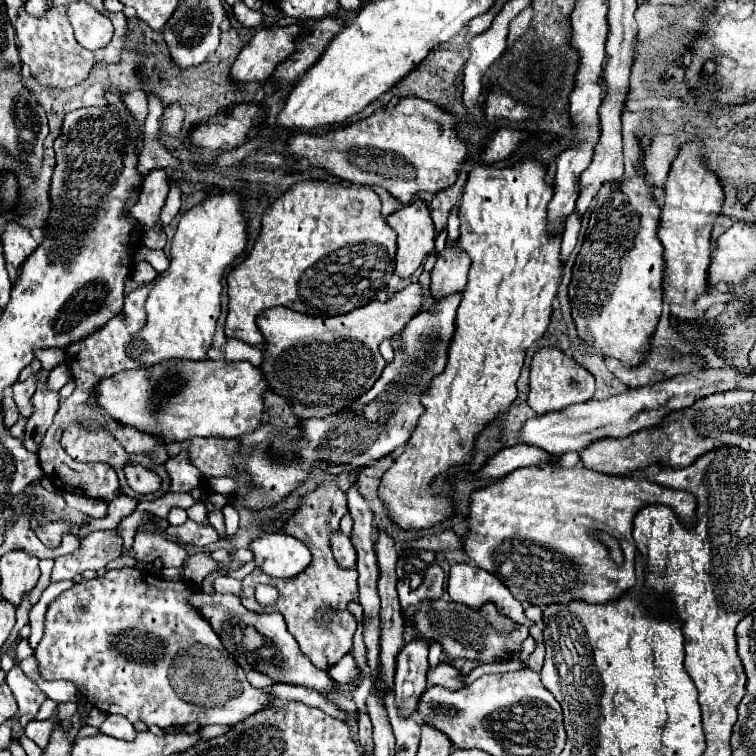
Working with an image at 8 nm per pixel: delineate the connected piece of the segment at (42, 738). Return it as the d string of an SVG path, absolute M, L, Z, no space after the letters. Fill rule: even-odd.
M54 716L48 718L48 720L44 720L44 722L32 720L32 722L26 724L24 734L26 734L30 740L34 740L40 748L46 748L46 744L48 744L48 740L50 740L50 734L52 734L52 728L54 728L54 726L56 726L56 718L54 718Z

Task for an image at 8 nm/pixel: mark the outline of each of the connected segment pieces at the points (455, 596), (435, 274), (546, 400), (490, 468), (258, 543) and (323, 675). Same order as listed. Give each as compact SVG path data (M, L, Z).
M454 564L450 568L448 594L452 600L462 602L474 610L482 608L486 602L492 602L502 616L516 620L516 624L530 624L524 616L524 608L514 596L496 580L496 576L484 572L474 564Z
M456 242L452 248L444 248L438 256L436 266L430 272L430 294L434 304L450 294L462 294L468 282L468 268L470 260L456 250Z
M542 348L536 352L530 368L530 394L528 406L538 414L548 414L554 410L562 410L576 402L588 402L594 394L594 378L592 374L578 366L572 358L562 354L558 348Z
M518 444L512 448L504 448L494 458L490 458L488 464L482 468L480 476L498 478L522 466L544 466L544 464L554 464L544 450L528 444Z
M264 534L264 536L260 536L258 540L254 540L250 544L250 550L254 552L256 566L262 568L268 576L274 576L274 578L292 578L292 576L298 576L312 562L310 550L300 540L296 540L294 536L288 536L288 534Z
M196 590L188 604L194 606L200 616L212 626L212 630L220 636L224 648L236 658L236 662L248 672L258 670L278 682L286 684L298 684L306 688L314 688L318 692L330 692L332 690L332 678L328 672L318 670L310 664L306 656L300 656L300 650L296 648L296 640L292 640L290 632L286 630L284 618L278 612L270 614L256 614L248 612L236 594L206 594L202 590Z

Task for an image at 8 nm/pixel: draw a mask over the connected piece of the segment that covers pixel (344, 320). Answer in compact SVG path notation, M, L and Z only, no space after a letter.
M410 284L388 302L370 302L356 312L334 318L304 316L290 308L268 308L258 316L258 328L266 338L260 370L272 390L292 390L292 410L300 420L342 410L380 378L386 366L378 352L380 342L400 332L420 304L420 286Z

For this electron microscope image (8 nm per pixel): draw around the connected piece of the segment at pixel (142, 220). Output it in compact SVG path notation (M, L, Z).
M152 170L148 176L144 176L140 200L130 210L130 216L138 222L142 232L148 232L158 224L158 216L164 206L166 194L168 178L164 170Z

